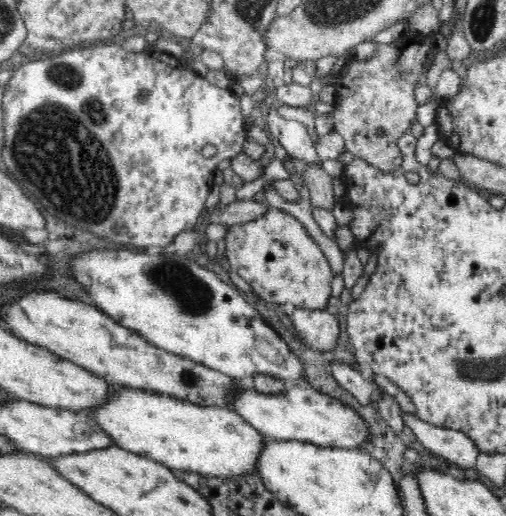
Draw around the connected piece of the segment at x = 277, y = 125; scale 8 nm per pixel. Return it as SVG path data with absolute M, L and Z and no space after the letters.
M274 104L270 106L270 111L264 120L266 120L272 136L277 138L280 145L285 148L286 154L308 163L321 164L322 160L303 123L297 120L285 120L285 117L282 118L277 112Z

